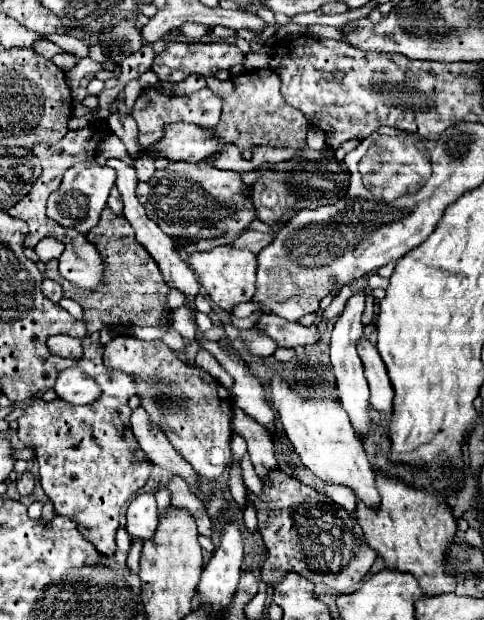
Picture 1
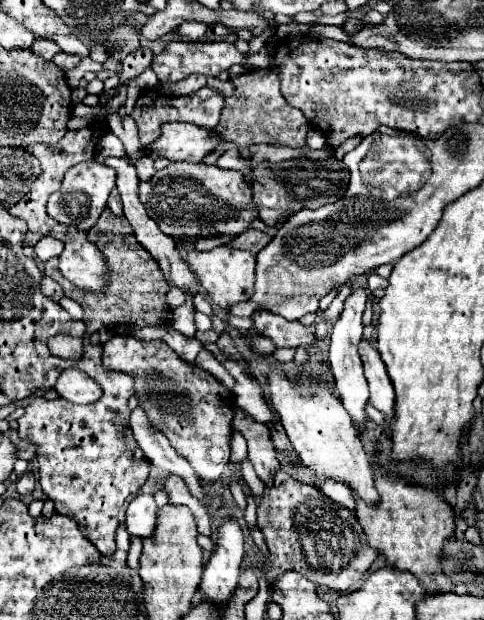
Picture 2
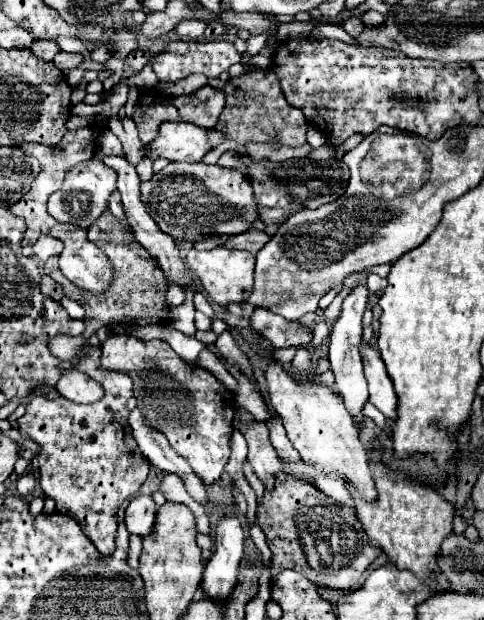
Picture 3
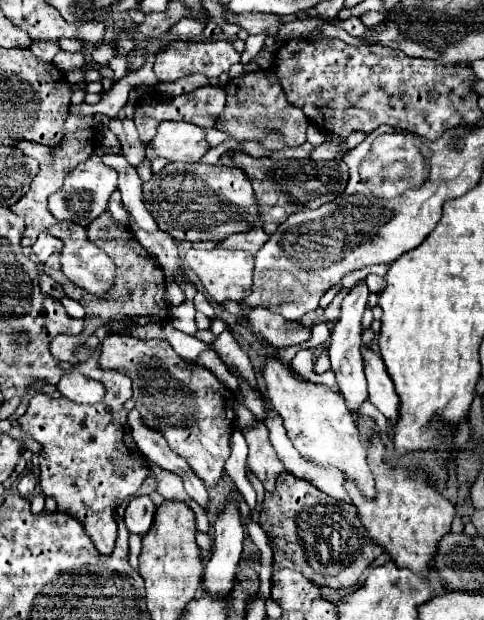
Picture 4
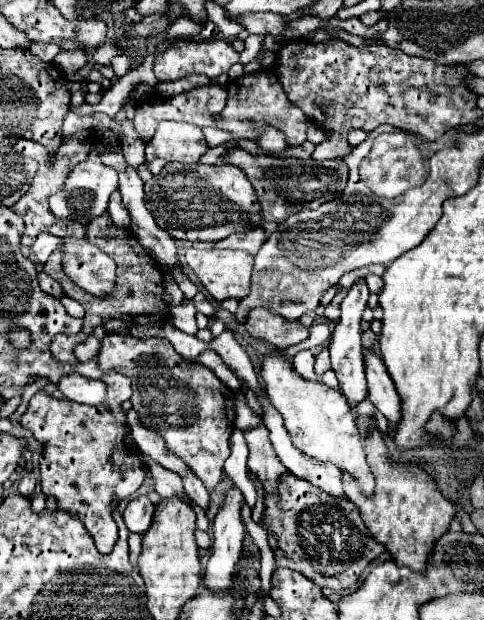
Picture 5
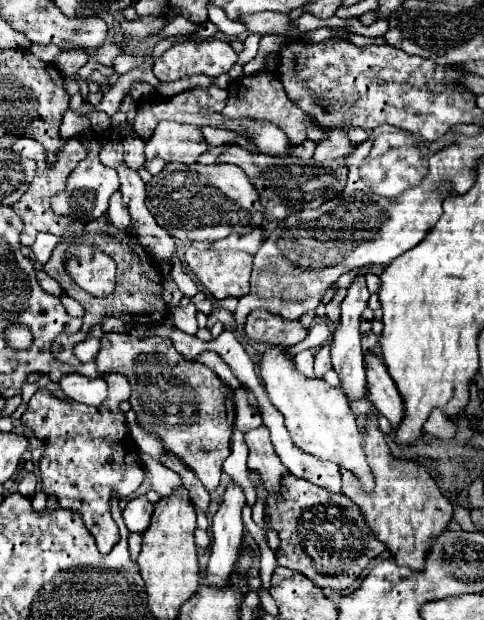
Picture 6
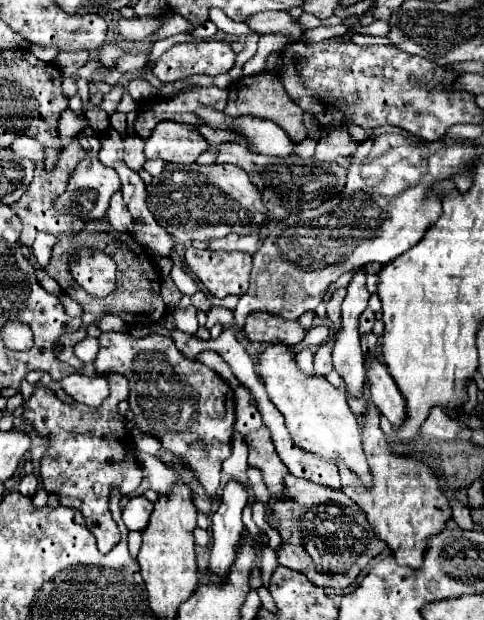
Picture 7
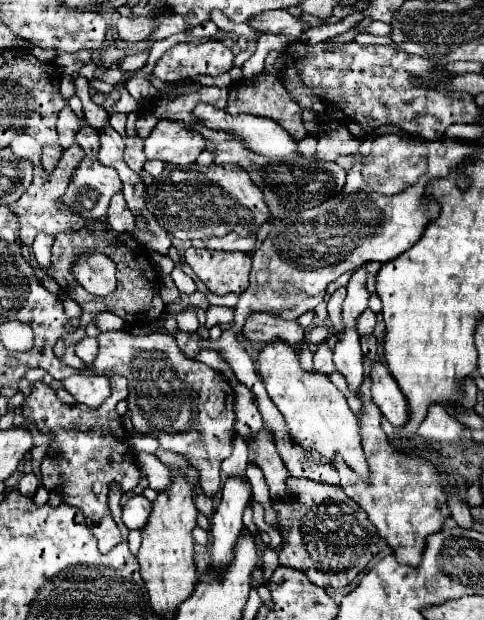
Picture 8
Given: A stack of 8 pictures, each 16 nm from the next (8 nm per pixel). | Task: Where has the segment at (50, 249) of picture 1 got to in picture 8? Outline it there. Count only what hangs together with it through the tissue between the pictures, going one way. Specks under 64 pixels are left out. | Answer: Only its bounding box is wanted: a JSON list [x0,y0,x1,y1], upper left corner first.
[32,234,54,272]

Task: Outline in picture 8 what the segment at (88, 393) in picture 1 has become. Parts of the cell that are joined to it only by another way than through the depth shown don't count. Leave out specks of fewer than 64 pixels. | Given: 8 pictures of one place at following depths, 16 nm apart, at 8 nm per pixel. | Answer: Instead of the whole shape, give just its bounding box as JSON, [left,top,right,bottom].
[62,374,110,406]

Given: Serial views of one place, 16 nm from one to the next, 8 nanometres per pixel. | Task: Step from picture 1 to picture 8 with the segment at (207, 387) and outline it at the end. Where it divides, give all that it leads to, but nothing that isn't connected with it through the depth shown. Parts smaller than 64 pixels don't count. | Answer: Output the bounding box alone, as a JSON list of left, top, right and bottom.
[92,332,234,498]

